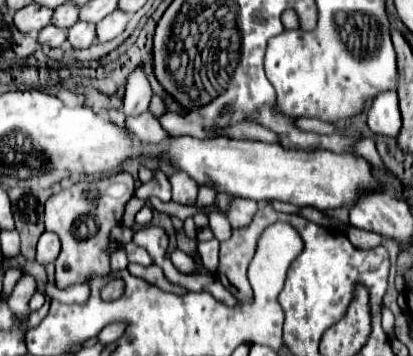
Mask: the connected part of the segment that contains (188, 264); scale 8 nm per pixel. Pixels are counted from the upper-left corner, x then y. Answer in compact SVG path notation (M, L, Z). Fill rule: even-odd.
M178 248L169 255L169 258L175 267L182 273L190 274L194 271L198 273L208 273L208 271L204 270L202 267L198 268L195 261L189 255Z

